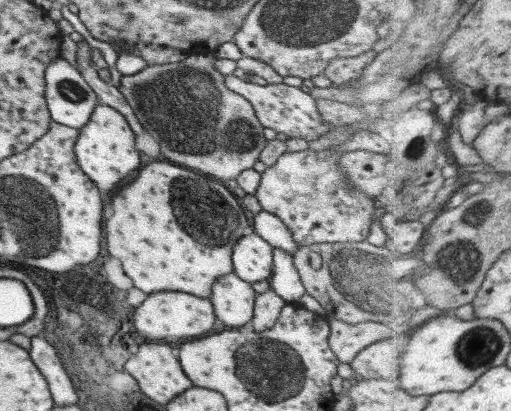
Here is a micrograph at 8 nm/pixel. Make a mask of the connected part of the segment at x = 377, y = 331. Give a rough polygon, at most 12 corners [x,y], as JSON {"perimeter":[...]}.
{"perimeter":[[328,318],[329,348],[338,362],[369,343],[394,336],[400,327],[347,324]]}

